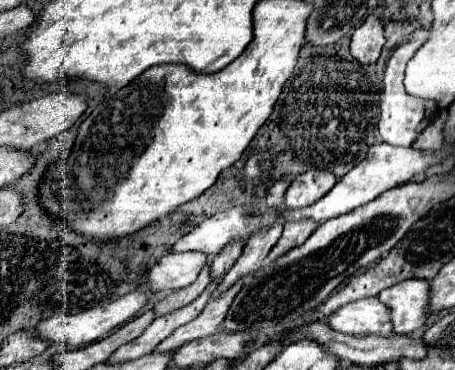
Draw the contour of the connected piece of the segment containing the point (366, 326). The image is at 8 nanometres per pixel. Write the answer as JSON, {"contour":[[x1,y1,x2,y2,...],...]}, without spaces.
{"contour":[[378,297,360,299,344,305,336,313,332,313,326,321,334,331,350,333,356,337,364,337,370,333,394,335,390,325,390,309,378,301]]}

